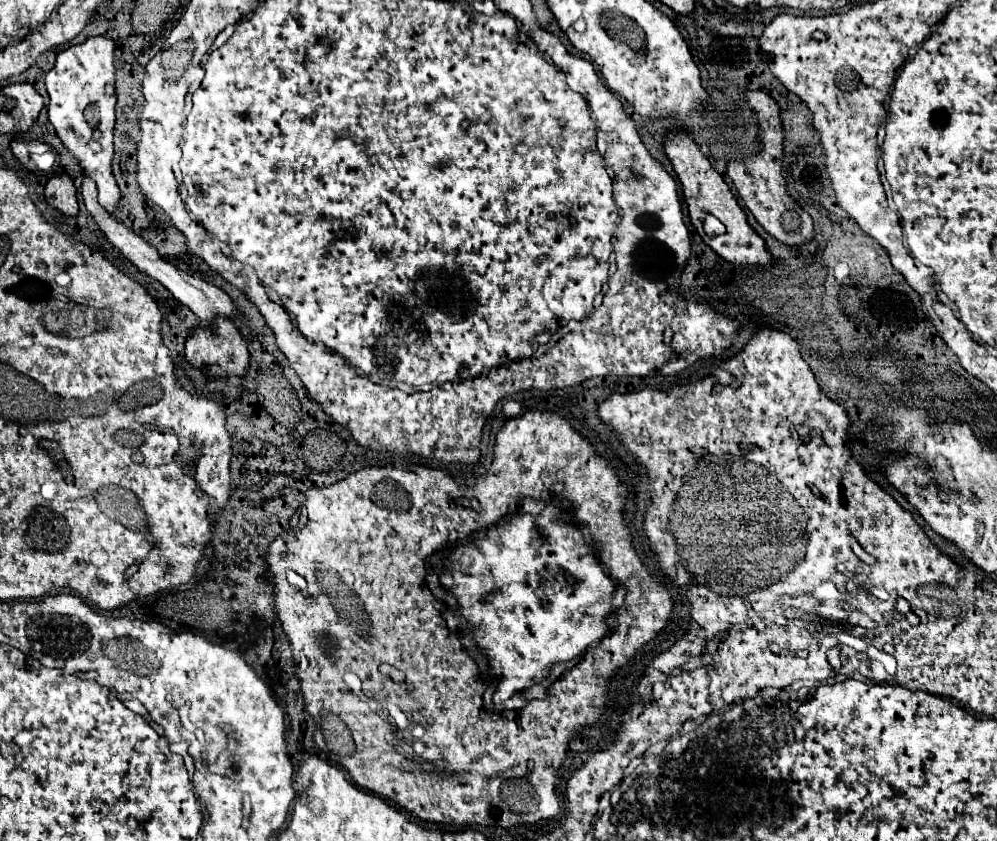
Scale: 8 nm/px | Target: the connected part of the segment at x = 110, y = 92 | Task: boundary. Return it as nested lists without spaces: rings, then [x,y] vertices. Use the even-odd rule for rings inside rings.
[[[90,37],[80,45],[72,45],[66,51],[60,51],[56,65],[46,75],[46,89],[50,97],[48,119],[56,129],[62,145],[72,153],[80,163],[82,173],[92,179],[98,187],[98,203],[114,213],[120,209],[120,189],[112,175],[112,157],[114,157],[114,123],[116,123],[116,93],[114,93],[114,41],[106,37]],[[86,107],[98,107],[98,125],[90,127],[84,111]]]

